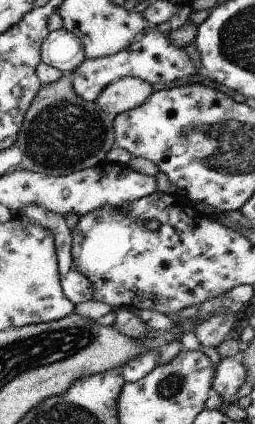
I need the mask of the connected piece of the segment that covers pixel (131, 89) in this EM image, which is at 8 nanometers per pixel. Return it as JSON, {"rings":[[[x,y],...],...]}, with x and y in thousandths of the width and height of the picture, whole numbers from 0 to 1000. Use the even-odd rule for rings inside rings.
{"rings":[[[486,179],[486,184],[463,184],[400,208],[373,243],[400,264],[455,274],[471,264],[549,250],[596,222],[600,212],[588,200],[565,189]]]}

